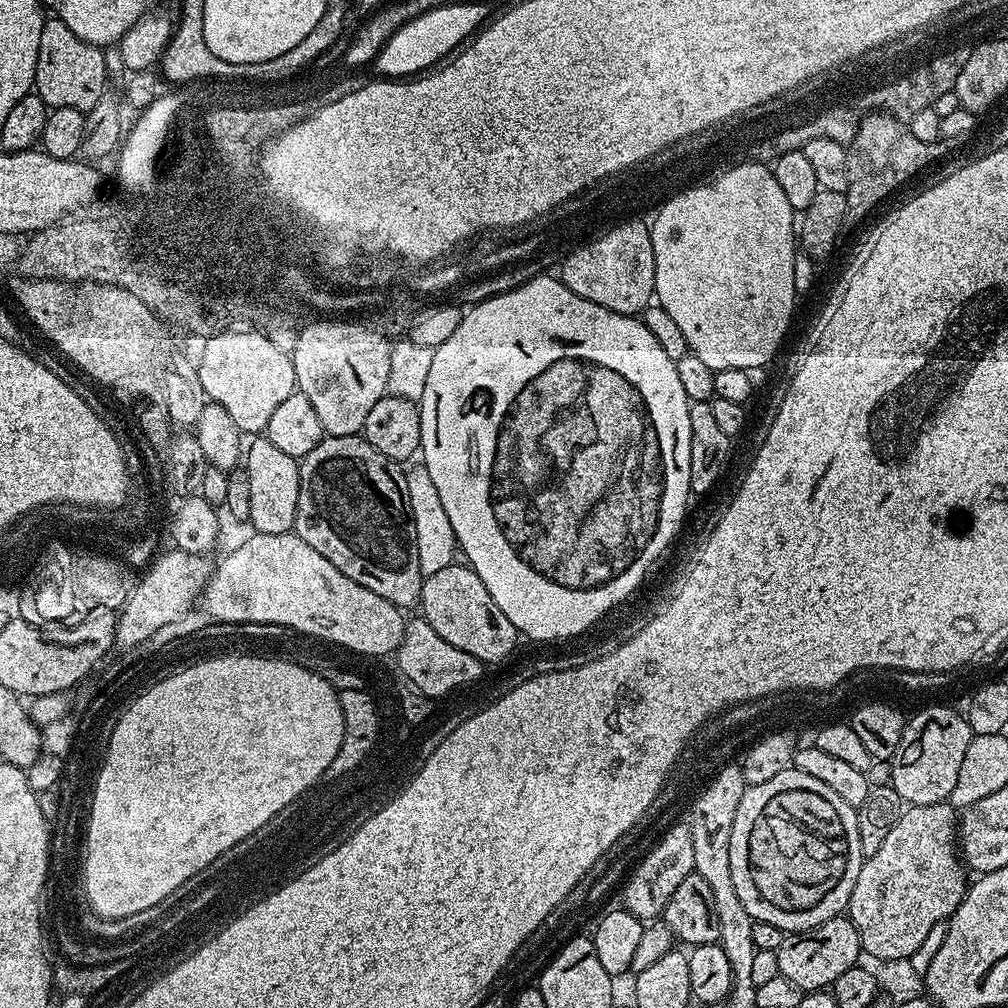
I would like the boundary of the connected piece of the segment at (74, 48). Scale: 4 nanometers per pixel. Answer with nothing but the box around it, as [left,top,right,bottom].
[34,18,109,114]

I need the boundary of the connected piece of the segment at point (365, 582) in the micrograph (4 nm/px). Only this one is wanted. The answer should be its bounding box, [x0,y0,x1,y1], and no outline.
[294,434,424,610]

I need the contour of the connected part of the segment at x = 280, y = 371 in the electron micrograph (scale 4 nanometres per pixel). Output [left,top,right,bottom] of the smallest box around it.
[198,330,297,433]

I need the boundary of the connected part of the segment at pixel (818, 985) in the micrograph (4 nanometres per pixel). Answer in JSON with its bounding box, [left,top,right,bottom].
[776,915,862,993]

